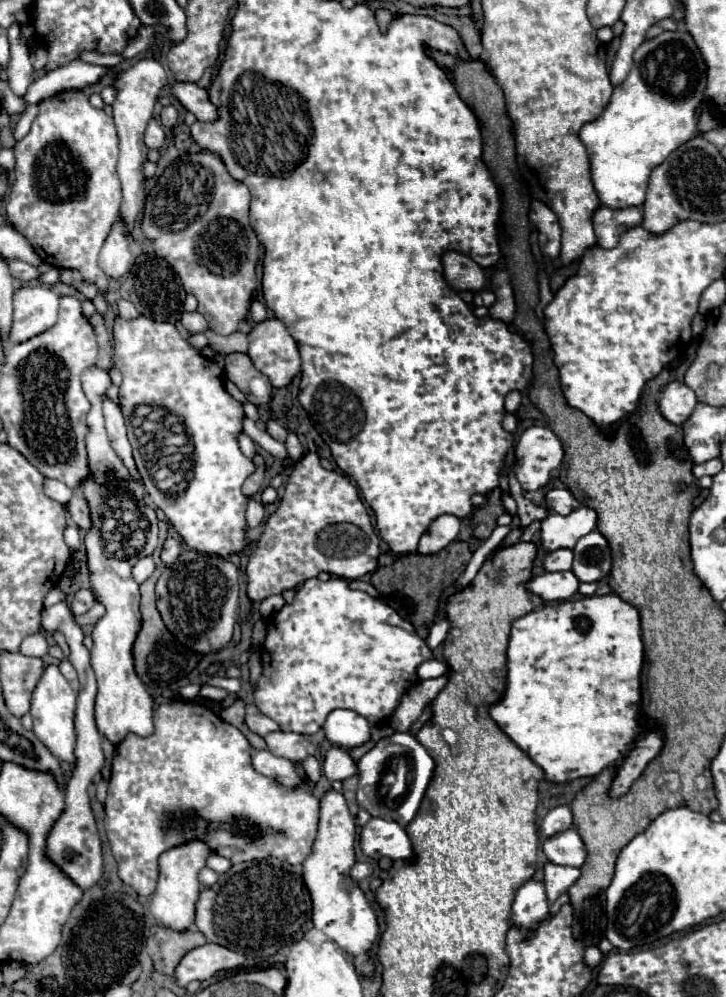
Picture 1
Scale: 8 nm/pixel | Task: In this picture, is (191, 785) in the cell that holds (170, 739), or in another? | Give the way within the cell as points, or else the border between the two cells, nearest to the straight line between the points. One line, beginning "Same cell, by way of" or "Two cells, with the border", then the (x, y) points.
Same cell, by way of (182, 745), (194, 754)

